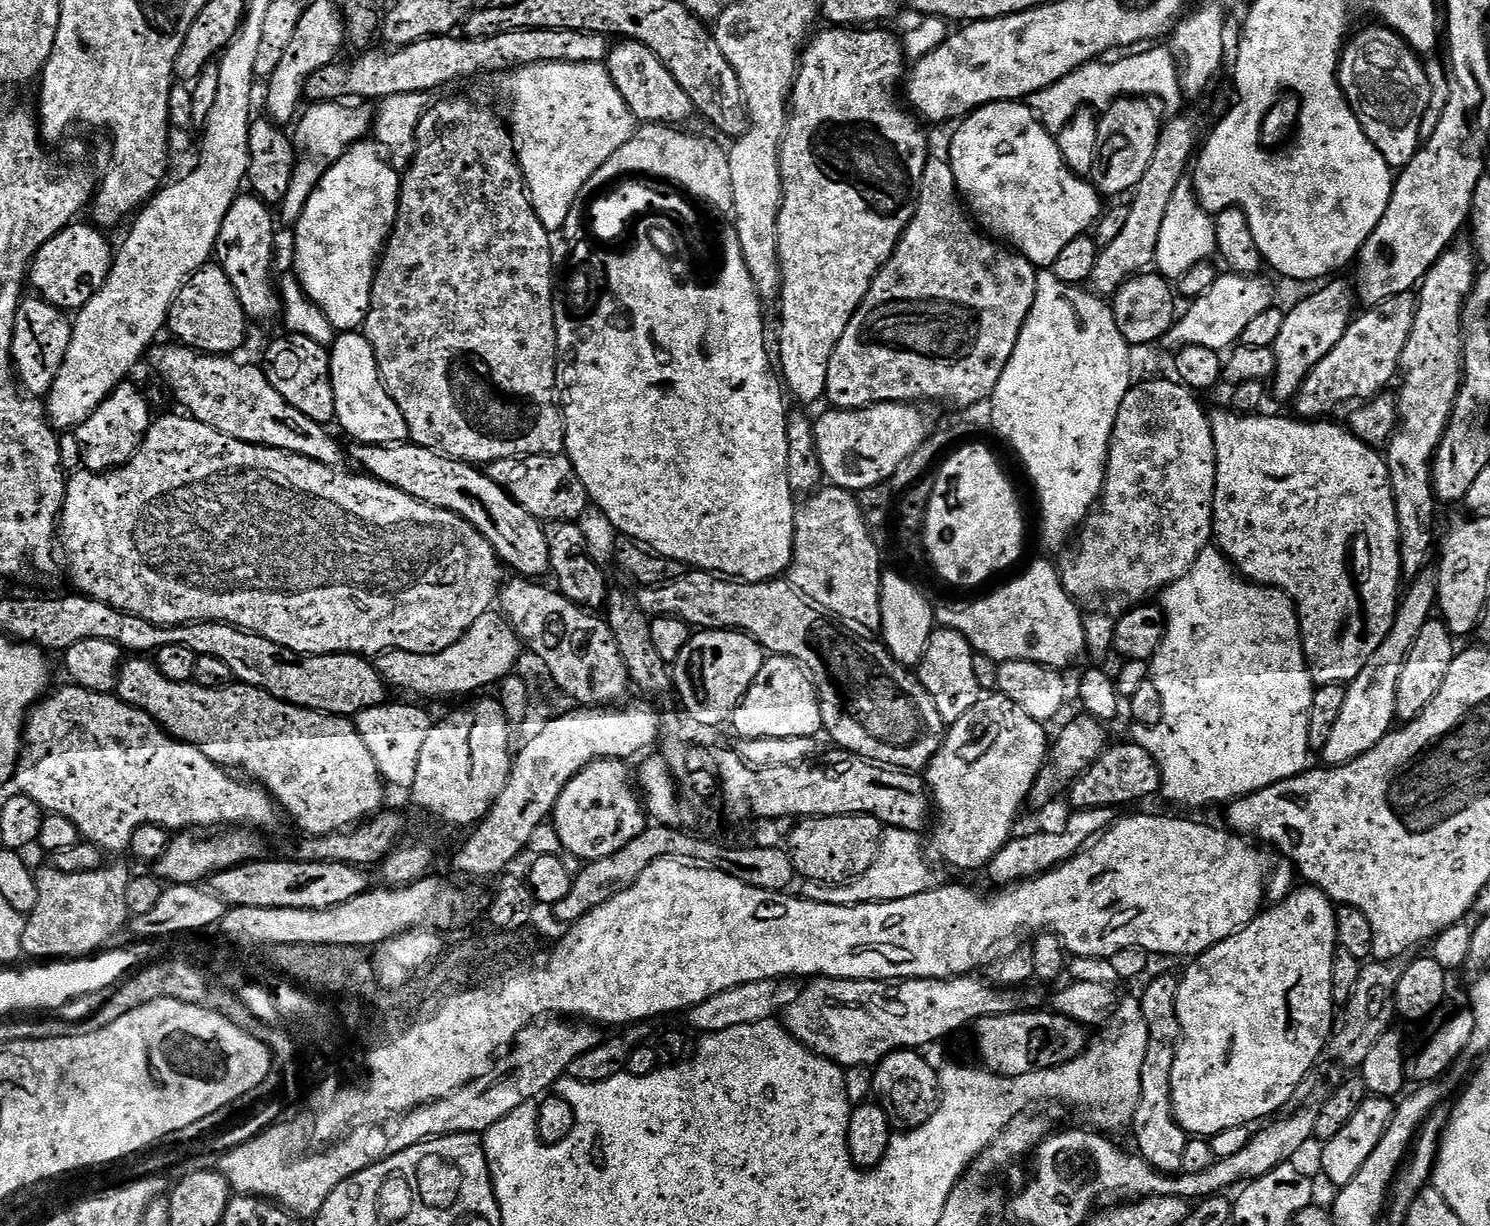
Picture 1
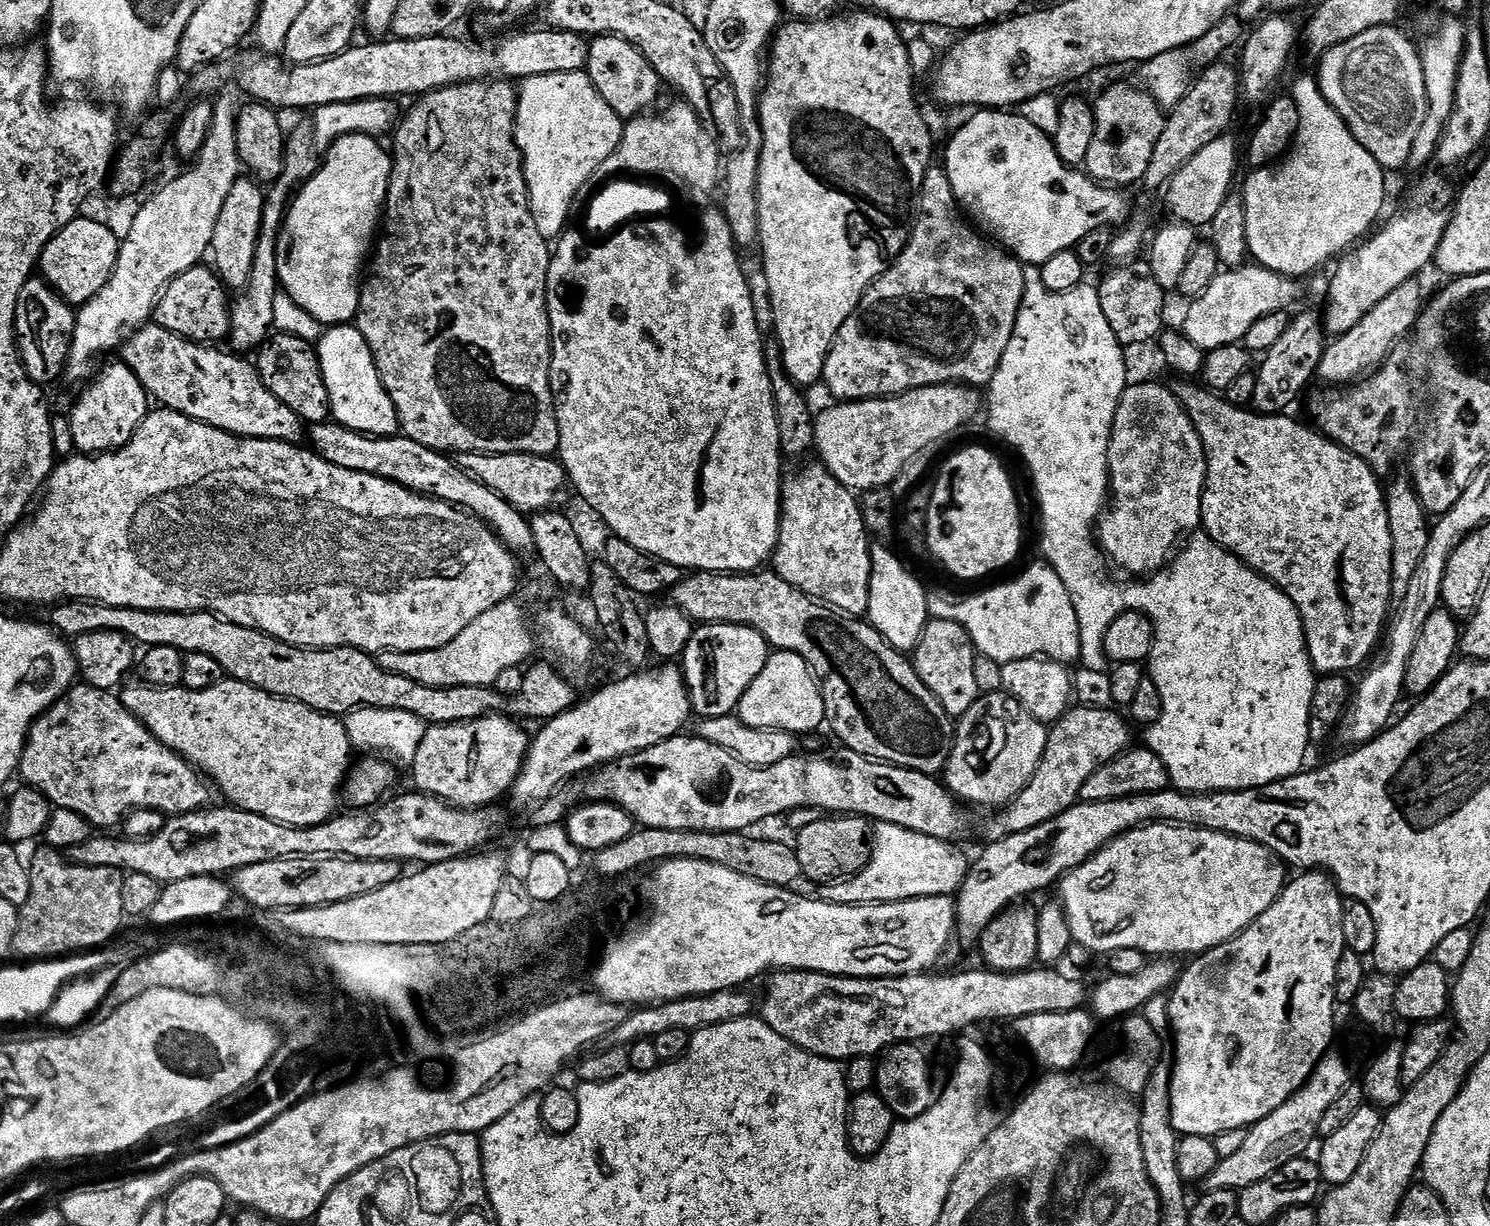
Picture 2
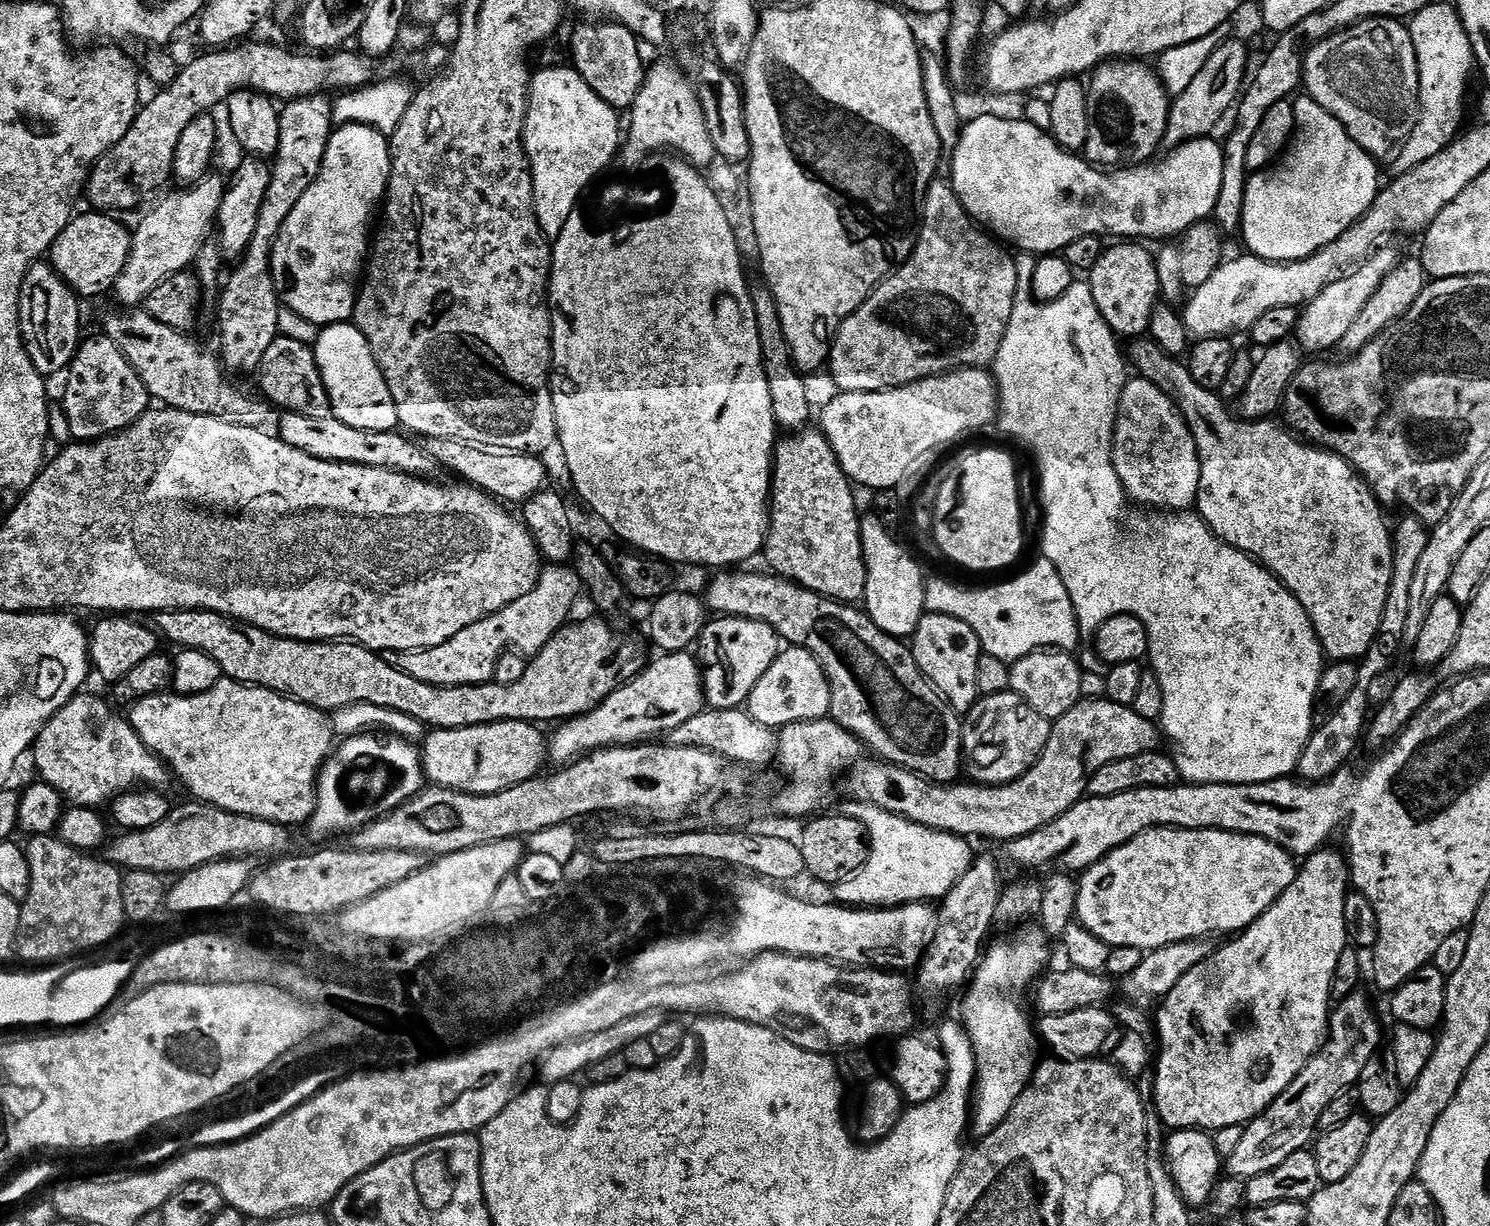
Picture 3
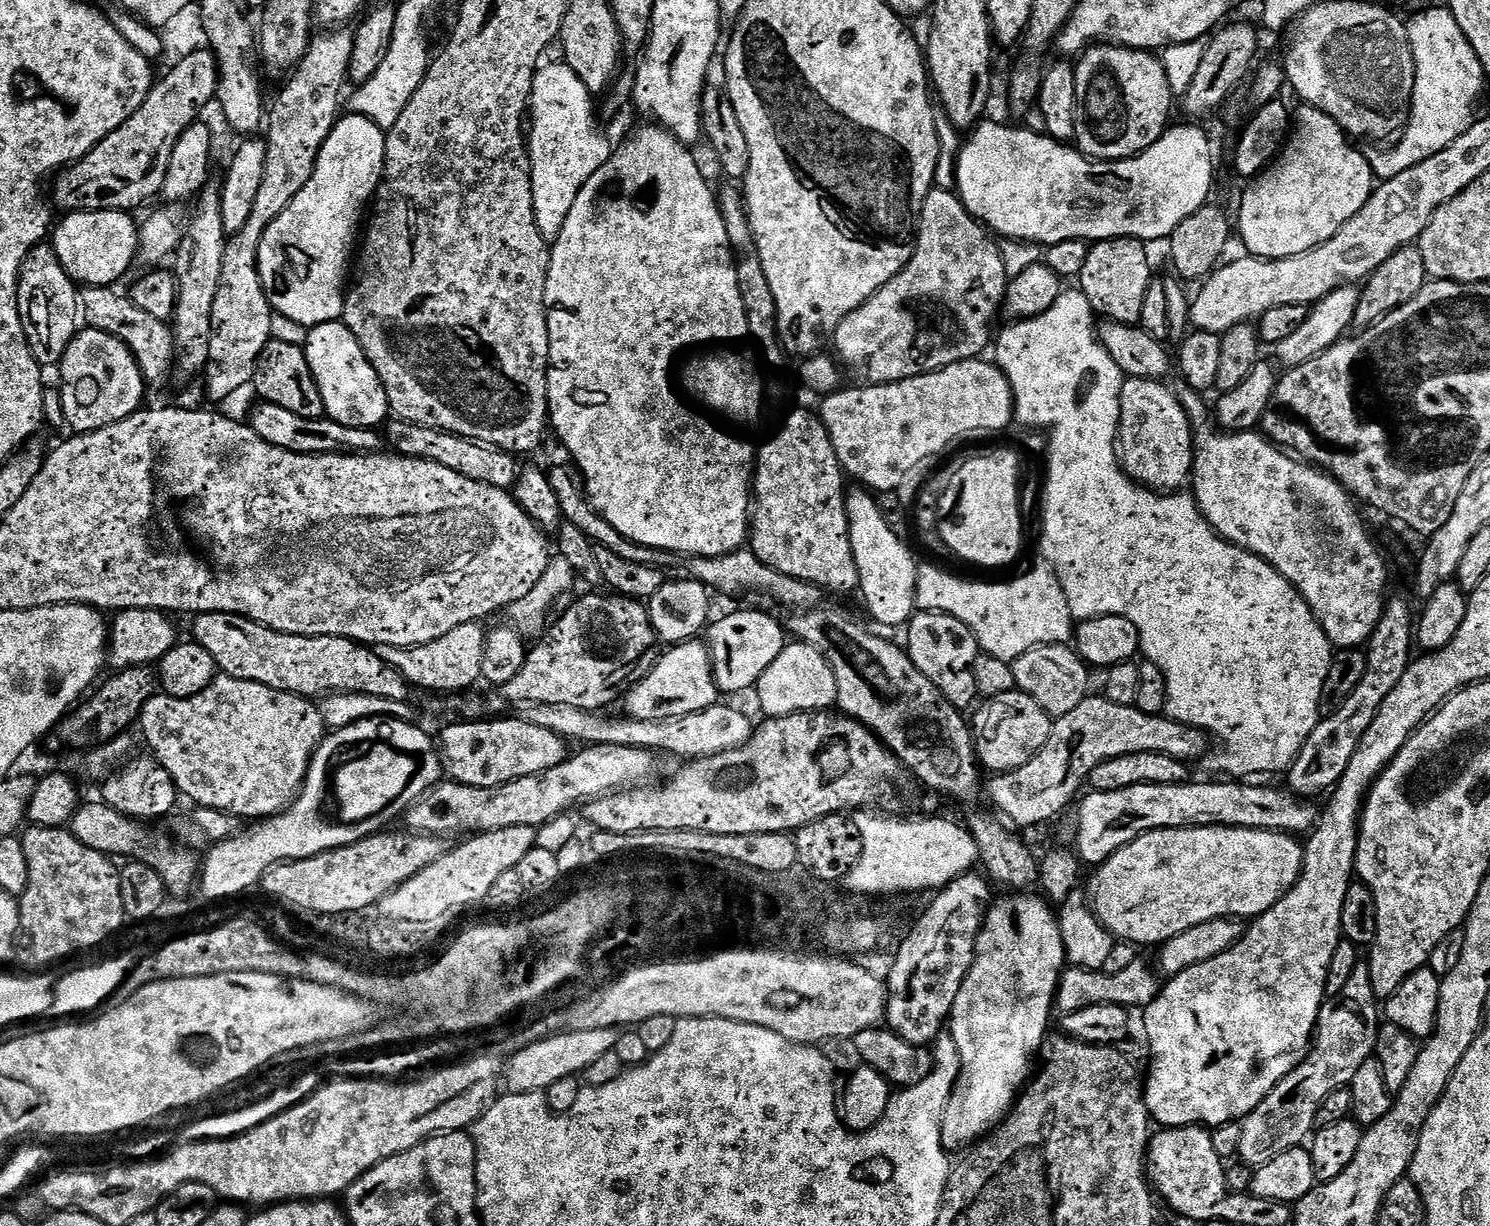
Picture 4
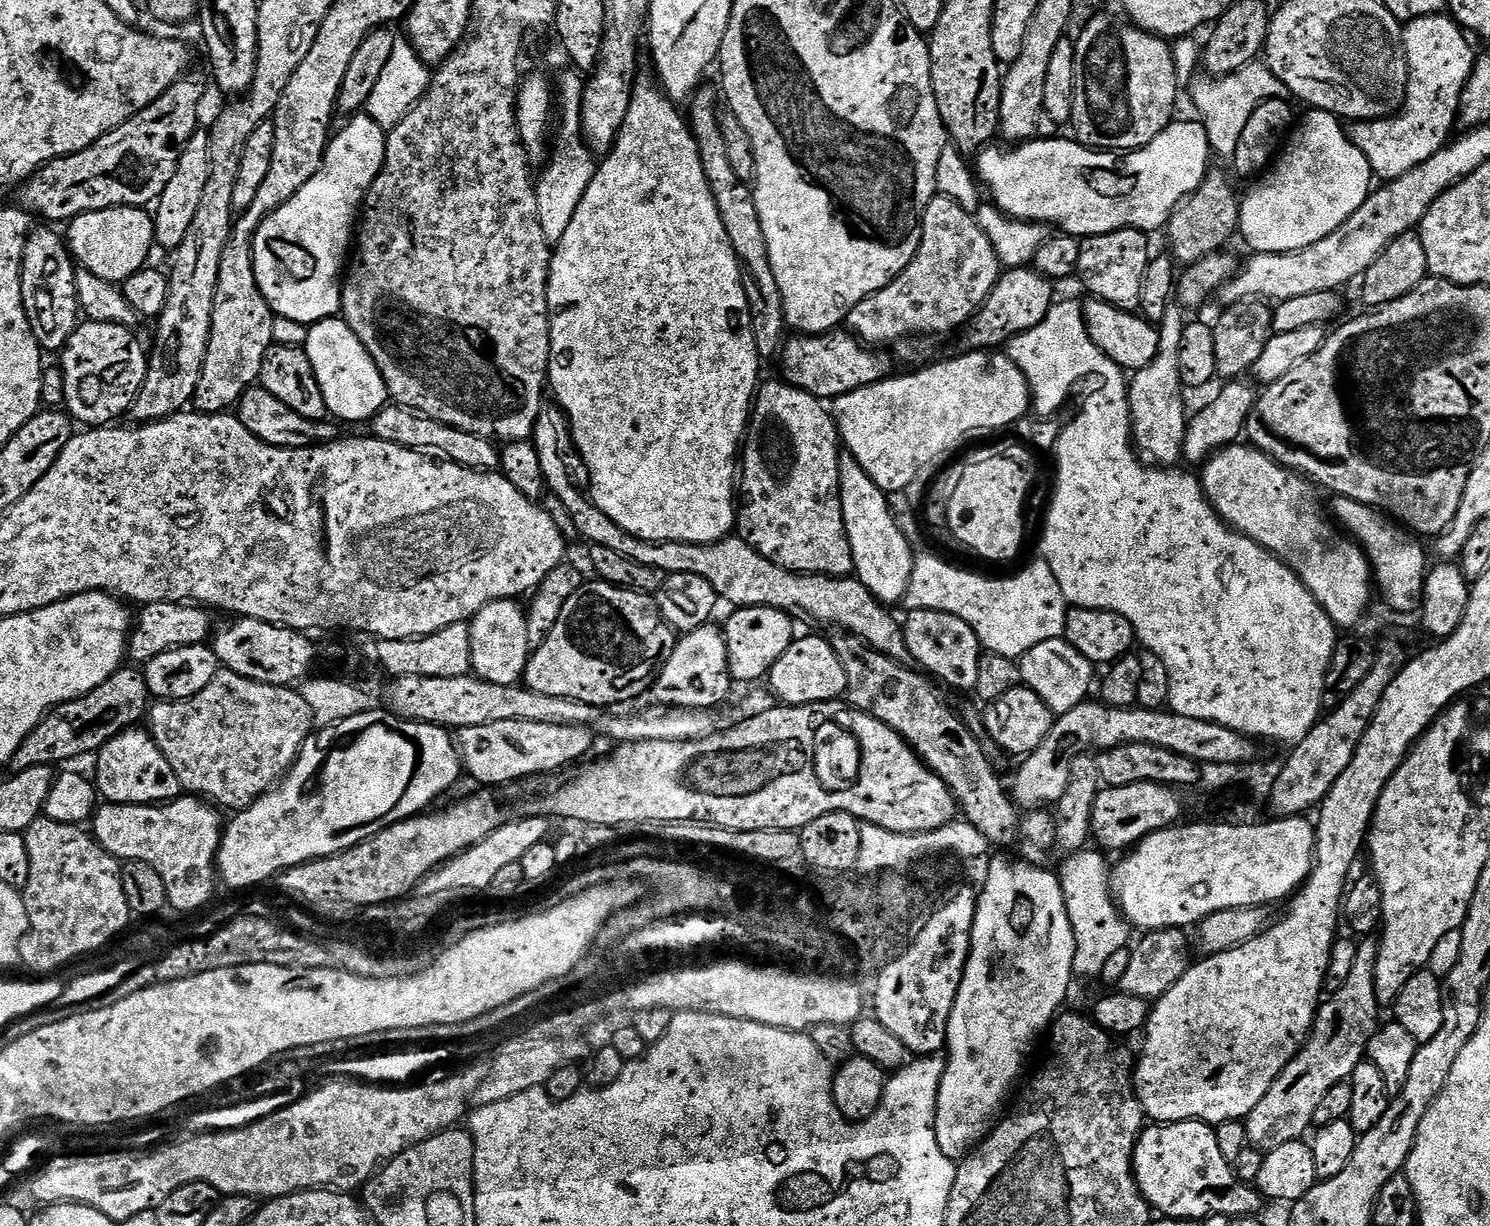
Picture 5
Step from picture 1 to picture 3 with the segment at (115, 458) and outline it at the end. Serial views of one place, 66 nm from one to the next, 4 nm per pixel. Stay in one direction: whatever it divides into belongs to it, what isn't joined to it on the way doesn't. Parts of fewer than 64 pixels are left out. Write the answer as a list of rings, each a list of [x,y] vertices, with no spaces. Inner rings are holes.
[[[97,334],[93,340],[85,339],[76,350],[76,357],[66,369],[68,385],[64,388],[62,407],[70,418],[70,434],[73,441],[91,442],[100,440],[103,436],[115,436],[117,432],[125,431],[136,423],[150,408],[150,397],[146,386],[139,380],[138,374],[131,368],[130,362],[122,350],[103,334]]]

